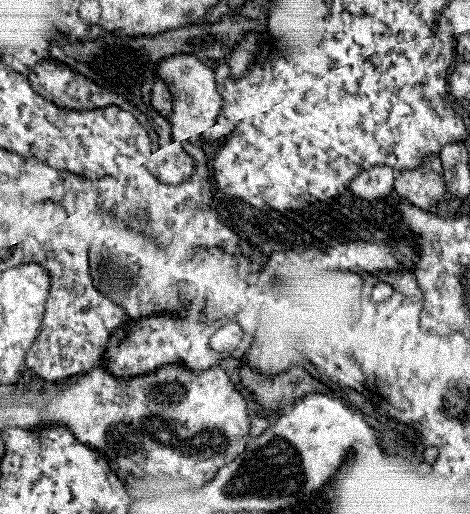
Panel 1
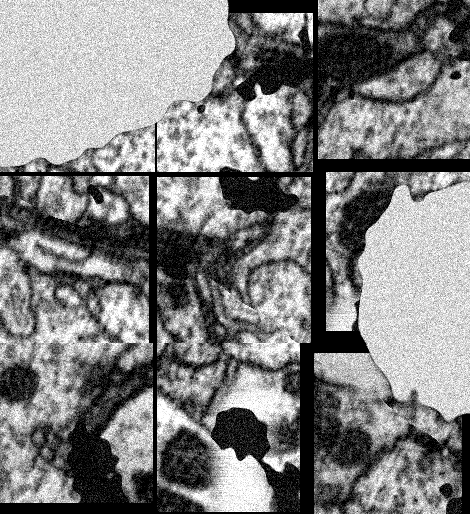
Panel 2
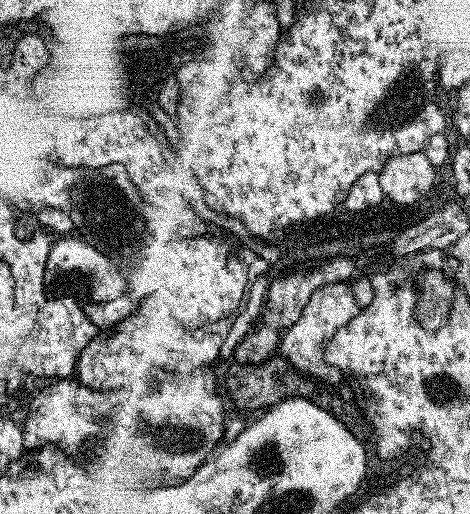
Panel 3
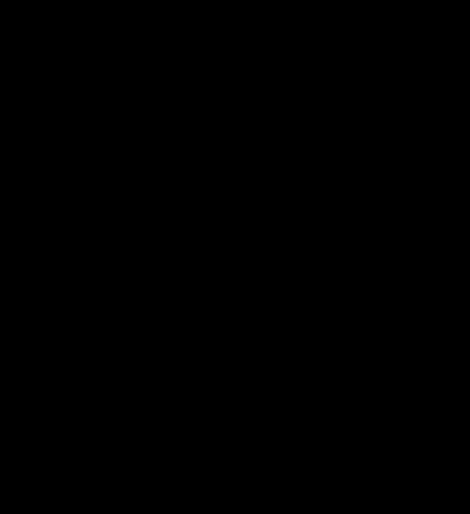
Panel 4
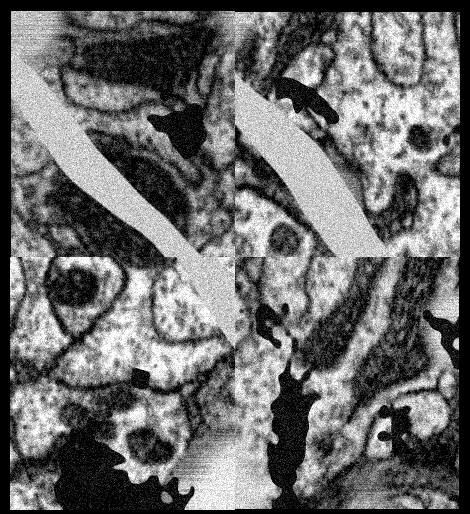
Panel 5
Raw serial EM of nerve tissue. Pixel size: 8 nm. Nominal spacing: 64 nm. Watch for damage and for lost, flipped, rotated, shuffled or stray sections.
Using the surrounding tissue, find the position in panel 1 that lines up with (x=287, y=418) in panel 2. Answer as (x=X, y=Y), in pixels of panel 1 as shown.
(x=175, y=425)

